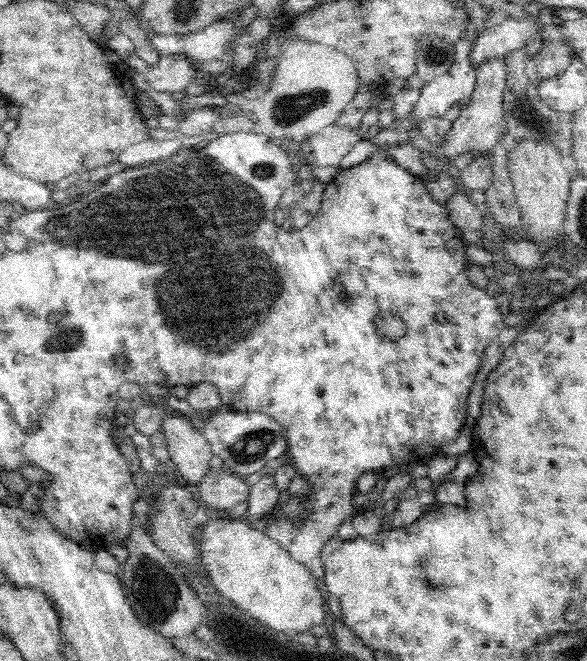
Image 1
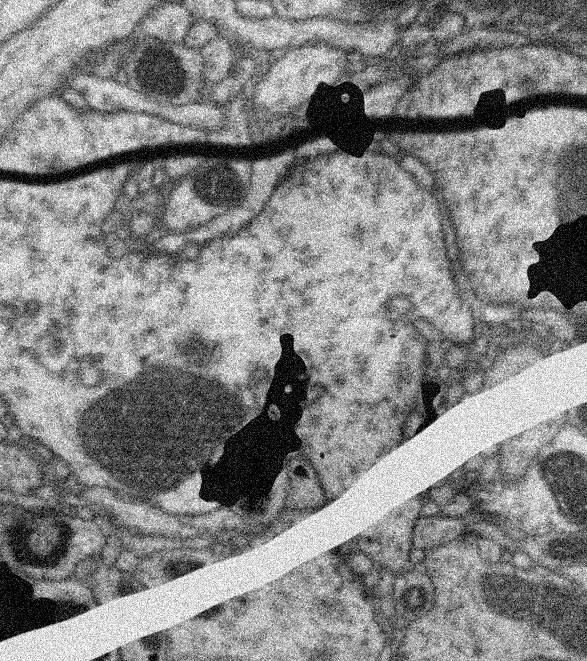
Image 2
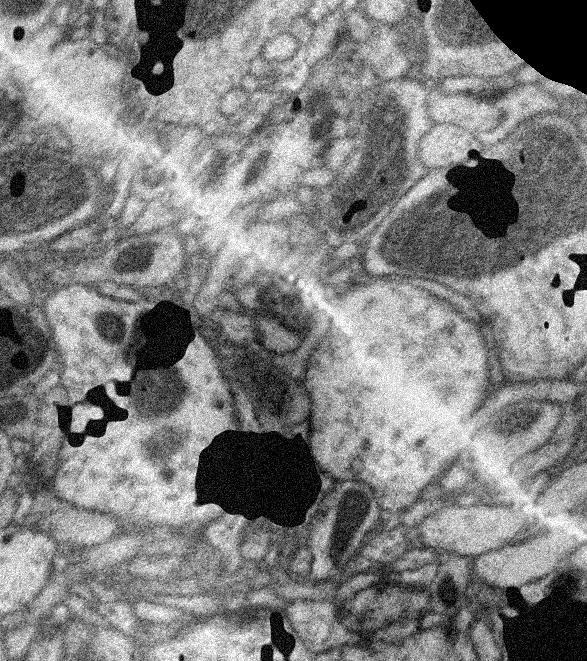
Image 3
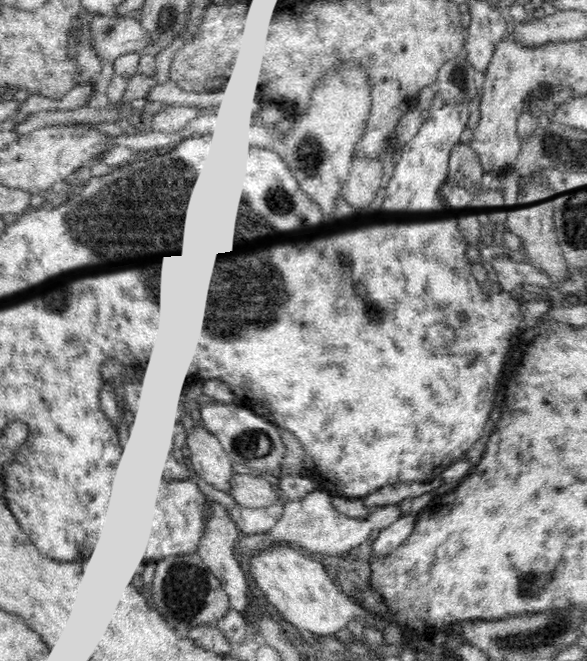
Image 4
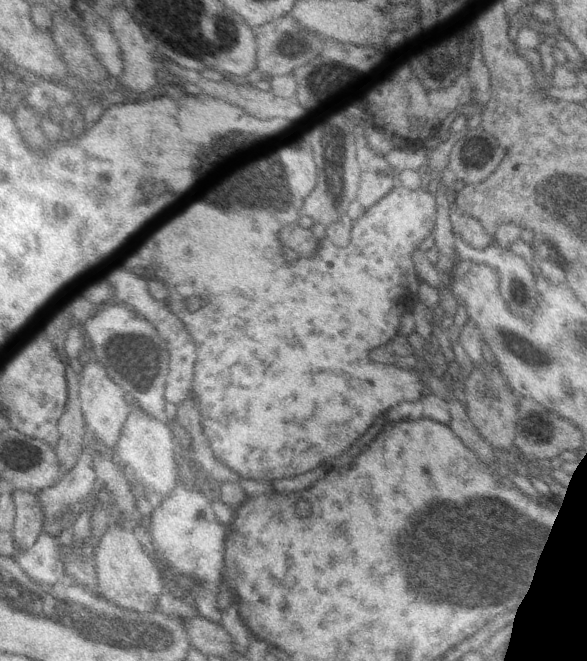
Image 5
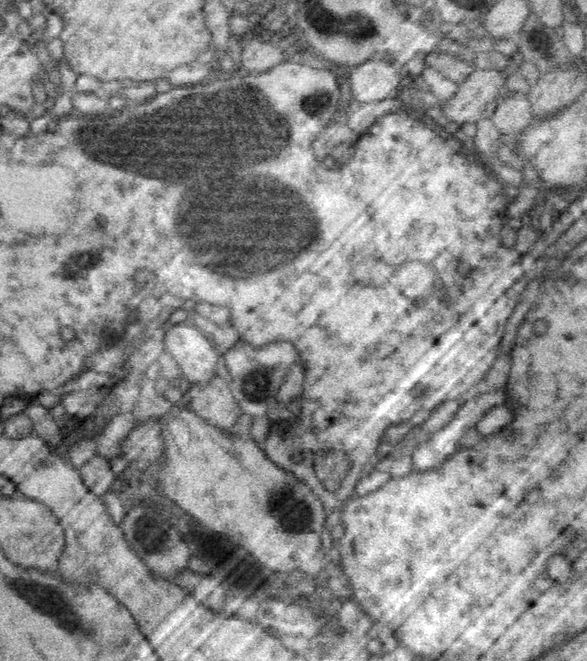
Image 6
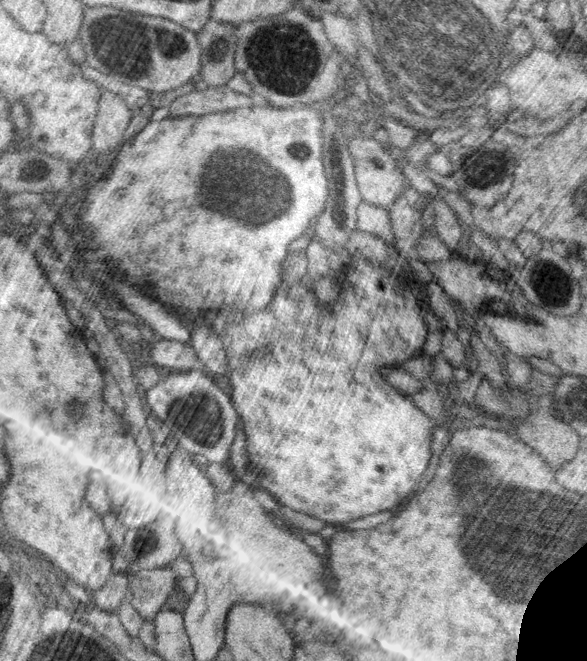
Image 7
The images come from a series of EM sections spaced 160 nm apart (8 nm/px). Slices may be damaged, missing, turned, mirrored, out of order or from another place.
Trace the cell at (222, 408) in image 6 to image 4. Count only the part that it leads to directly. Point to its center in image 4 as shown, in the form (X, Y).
(249, 492)

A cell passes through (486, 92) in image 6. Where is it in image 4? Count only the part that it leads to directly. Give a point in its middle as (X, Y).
(517, 79)

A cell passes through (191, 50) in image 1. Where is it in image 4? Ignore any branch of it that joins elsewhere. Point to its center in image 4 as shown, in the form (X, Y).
(109, 38)

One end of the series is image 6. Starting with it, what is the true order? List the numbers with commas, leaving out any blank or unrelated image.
6, 1, 4, 2, 5, 7, 3

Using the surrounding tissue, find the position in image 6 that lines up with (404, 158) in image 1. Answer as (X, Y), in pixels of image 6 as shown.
(443, 109)

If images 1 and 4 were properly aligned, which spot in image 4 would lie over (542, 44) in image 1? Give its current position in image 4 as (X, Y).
(550, 52)

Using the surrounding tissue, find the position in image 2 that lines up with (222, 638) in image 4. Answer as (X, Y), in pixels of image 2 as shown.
(195, 25)

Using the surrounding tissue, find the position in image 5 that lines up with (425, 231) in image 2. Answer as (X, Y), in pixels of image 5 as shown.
(344, 426)

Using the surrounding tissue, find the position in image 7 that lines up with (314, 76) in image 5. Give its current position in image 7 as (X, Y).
(263, 53)

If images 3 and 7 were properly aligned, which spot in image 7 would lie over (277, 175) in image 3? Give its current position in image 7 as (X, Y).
(477, 322)

